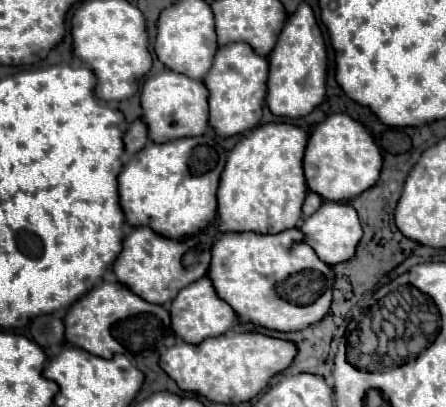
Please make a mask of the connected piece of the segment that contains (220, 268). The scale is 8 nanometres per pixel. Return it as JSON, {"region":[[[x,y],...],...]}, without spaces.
{"region":[[[299,228],[277,234],[227,232],[211,250],[209,278],[217,294],[257,326],[277,332],[295,332],[319,322],[331,306],[333,268],[315,254]]]}

